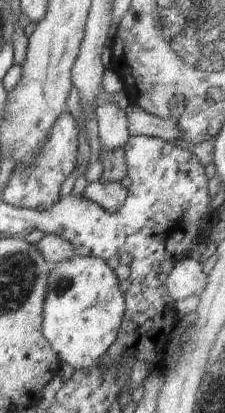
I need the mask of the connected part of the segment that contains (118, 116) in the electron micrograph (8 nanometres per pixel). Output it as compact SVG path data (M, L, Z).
M108 102L95 109L98 120L98 137L102 149L123 149L123 145L130 139L129 121L126 111L118 103Z

